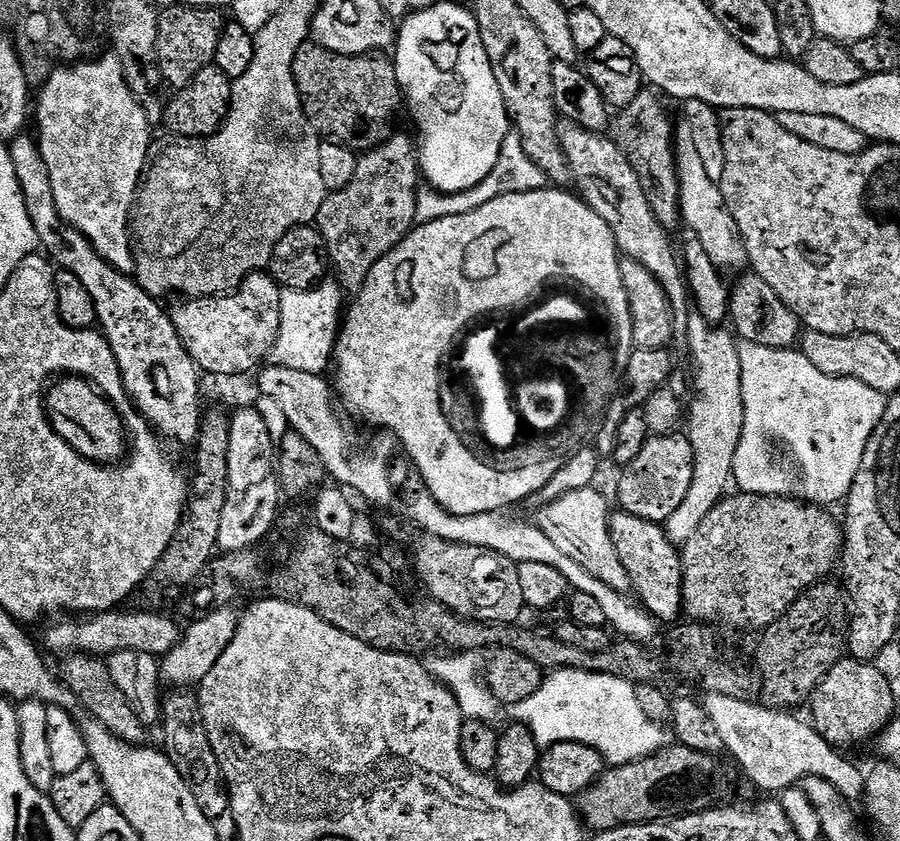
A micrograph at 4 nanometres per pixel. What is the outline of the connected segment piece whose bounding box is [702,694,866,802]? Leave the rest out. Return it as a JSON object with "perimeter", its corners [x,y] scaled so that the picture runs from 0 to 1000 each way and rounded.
{"perimeter":[[[787,825],[780,836],[802,872],[808,898],[813,898],[822,907],[832,930],[846,937],[849,944],[866,944],[873,937],[886,936],[896,925],[908,923],[928,935],[939,951],[959,952],[961,914],[956,914],[949,905],[938,900],[941,898],[934,891],[918,882],[914,873],[908,870],[897,855],[888,856],[884,851],[848,842],[848,836],[810,828]]]}

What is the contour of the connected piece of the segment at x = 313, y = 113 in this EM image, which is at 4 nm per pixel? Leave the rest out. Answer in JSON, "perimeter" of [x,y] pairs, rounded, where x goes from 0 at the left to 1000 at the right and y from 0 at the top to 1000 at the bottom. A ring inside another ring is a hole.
{"perimeter":[[[343,50],[327,64],[327,98],[338,121],[338,134],[351,156],[364,164],[372,164],[397,183],[426,171],[433,161],[431,146],[447,128],[447,111],[440,92],[437,68],[431,64],[381,67],[362,59],[356,52]],[[416,127],[424,127],[427,136]]]}

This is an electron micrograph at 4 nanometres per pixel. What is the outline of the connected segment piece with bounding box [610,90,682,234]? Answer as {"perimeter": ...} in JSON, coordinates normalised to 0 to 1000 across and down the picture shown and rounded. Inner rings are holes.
{"perimeter":[[[717,107],[700,121],[700,126],[688,130],[683,134],[678,149],[678,161],[684,172],[700,188],[700,197],[704,197],[704,207],[709,207],[709,216],[713,216],[713,226],[718,226],[718,238],[722,240],[722,247],[727,250],[727,257],[743,277],[750,277],[751,270],[757,270],[758,256],[756,253],[756,221],[751,206],[751,177],[749,175],[749,145],[742,140],[742,133],[738,130],[739,120],[728,108]]]}

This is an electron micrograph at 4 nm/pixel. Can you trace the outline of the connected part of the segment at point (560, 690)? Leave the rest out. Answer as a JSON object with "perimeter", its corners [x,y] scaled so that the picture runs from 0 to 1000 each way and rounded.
{"perimeter":[[[621,795],[612,800],[611,811],[603,813],[598,825],[572,838],[571,847],[572,855],[583,861],[602,887],[647,882],[666,892],[680,911],[724,899],[744,885],[743,872],[713,849],[713,839],[707,834],[707,815],[673,801]]]}

